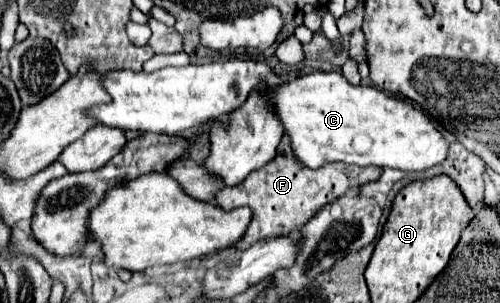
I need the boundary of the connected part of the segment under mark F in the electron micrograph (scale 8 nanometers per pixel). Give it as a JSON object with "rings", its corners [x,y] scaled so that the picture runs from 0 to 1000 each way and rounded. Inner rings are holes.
{"rings":[[[566,452],[554,492],[554,512],[526,558],[498,571],[498,584],[486,604],[470,617],[450,617],[446,630],[438,630],[434,677],[442,677],[454,696],[482,677],[494,677],[506,690],[502,743],[494,769],[478,789],[478,809],[470,809],[478,822],[494,822],[510,795],[522,795],[526,782],[578,776],[582,762],[606,749],[638,690],[646,690],[666,657],[754,591],[758,591],[758,551],[750,545],[706,551],[686,538],[654,538],[634,558],[618,558],[598,525],[590,525],[582,465]]]}

